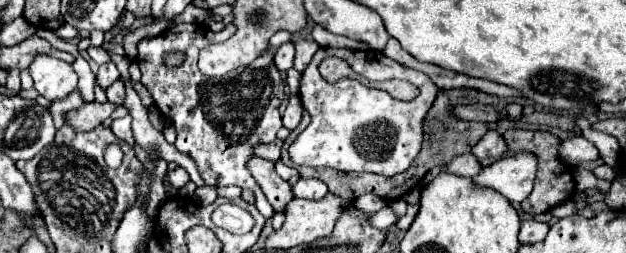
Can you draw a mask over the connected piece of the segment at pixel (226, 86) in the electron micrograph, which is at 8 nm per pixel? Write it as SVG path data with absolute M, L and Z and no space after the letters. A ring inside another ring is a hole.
M176 24L160 36L144 38L138 44L138 64L142 70L142 84L152 92L154 104L176 126L175 147L196 162L202 180L218 188L240 186L252 190L256 196L256 208L264 218L270 218L274 208L270 208L264 192L246 170L246 162L252 156L254 144L272 142L276 132L282 128L278 106L284 98L284 80L278 68L274 68L274 52L290 40L290 32L276 32L270 38L268 50L252 64L236 68L224 78L202 76L197 64L200 50L212 42L224 42L234 34L234 30L236 28L232 24L220 32L212 32L200 24ZM172 50L180 50L184 54L184 62L180 66L166 64L166 56Z

